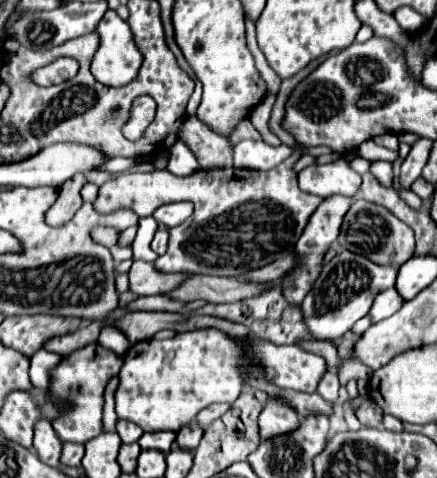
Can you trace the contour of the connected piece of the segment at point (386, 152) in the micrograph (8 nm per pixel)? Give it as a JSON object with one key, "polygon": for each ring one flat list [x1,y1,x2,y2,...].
{"polygon":[[372,139,363,142,359,146,358,154,369,161,384,160,392,162,398,157,398,151,376,146]]}

